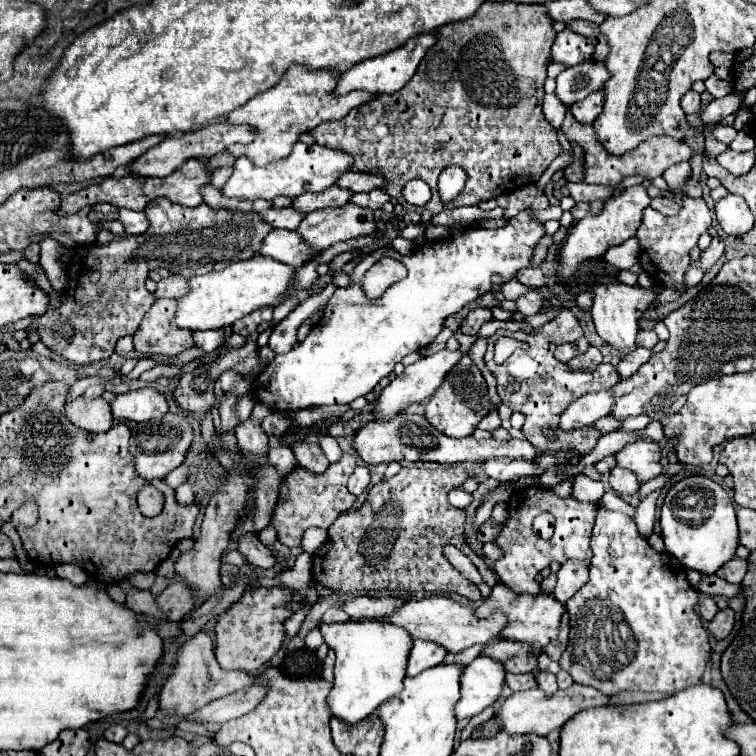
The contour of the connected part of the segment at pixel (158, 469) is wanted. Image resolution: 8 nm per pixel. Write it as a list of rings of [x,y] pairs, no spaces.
[[[184,411],[182,413],[166,413],[158,421],[146,421],[144,427],[138,425],[130,437],[130,453],[136,459],[138,475],[148,481],[164,479],[170,471],[174,471],[178,465],[182,465],[192,441],[194,441],[192,417]]]

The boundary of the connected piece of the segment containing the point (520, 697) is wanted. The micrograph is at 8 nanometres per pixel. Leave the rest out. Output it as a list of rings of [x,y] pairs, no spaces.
[[[572,685],[570,689],[558,689],[556,693],[544,693],[542,689],[528,689],[528,691],[518,691],[510,699],[506,699],[502,711],[496,715],[498,721],[502,721],[502,731],[506,733],[536,733],[546,737],[550,731],[560,729],[572,715],[584,709],[592,707],[610,707],[616,705],[610,701],[610,695],[604,695],[598,689],[584,687],[584,685]]]

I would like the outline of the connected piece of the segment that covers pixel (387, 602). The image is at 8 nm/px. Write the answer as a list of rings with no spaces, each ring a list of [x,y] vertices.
[[[350,597],[346,599],[340,609],[348,613],[348,617],[380,617],[392,613],[396,607],[408,603],[410,597]]]

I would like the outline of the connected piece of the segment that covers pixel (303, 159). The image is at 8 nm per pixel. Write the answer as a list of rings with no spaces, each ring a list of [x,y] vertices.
[[[296,143],[294,151],[280,159],[272,161],[264,167],[254,165],[250,159],[240,157],[236,161],[236,169],[228,183],[224,185],[224,195],[228,197],[240,197],[240,199],[274,199],[278,195],[288,195],[288,197],[298,197],[306,191],[324,191],[326,187],[334,185],[340,175],[348,173],[352,169],[352,157],[344,151],[334,151],[330,147],[322,145],[306,145],[306,143]]]

